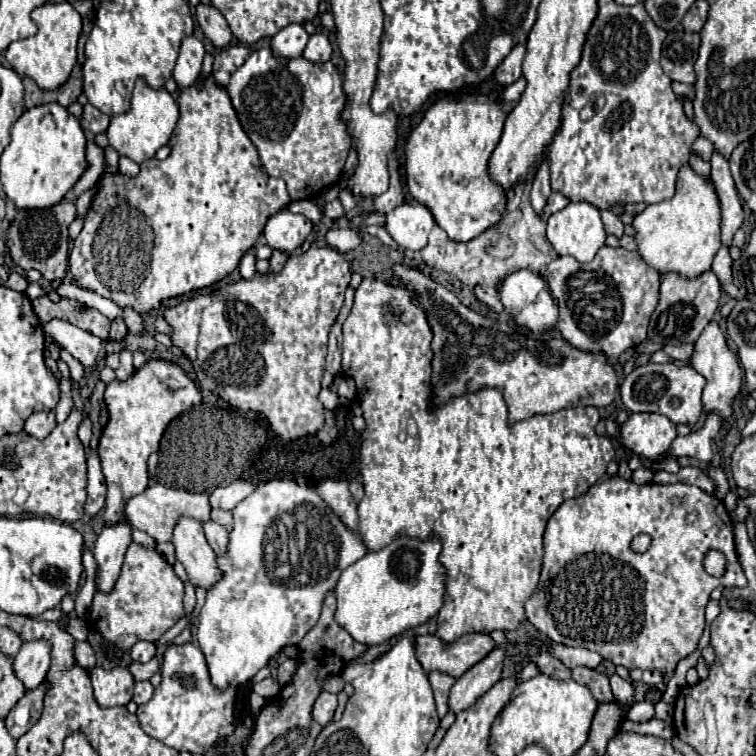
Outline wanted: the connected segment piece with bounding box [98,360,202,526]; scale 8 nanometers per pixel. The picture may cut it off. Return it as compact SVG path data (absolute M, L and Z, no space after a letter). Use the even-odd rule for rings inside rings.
M150 360L140 370L134 372L126 382L110 382L106 386L104 400L108 404L110 420L100 438L98 456L102 462L102 472L106 476L106 506L104 506L104 526L118 524L124 518L124 500L144 492L150 484L148 456L158 450L160 438L172 418L202 400L198 386L184 374L182 368L164 360Z

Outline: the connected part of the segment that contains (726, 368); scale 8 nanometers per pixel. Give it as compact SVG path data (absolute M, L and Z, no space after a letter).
M710 322L700 338L696 340L696 350L694 350L694 356L692 356L692 366L708 380L706 388L704 388L704 394L702 394L702 404L704 404L704 412L706 414L716 414L720 416L720 420L724 422L726 418L732 416L734 412L734 400L742 388L742 368L738 364L738 358L734 352L730 352L728 344L726 344L726 338L718 326L718 322Z

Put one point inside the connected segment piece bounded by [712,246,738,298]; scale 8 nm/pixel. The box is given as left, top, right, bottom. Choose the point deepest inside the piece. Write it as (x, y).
(721, 267)

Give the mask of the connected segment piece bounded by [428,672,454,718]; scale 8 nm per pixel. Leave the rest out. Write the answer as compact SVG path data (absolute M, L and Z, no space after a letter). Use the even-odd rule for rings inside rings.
M430 672L430 674L428 674L428 680L430 680L432 692L434 692L438 716L444 718L446 712L448 712L448 690L452 688L454 678L448 676L448 674L442 674L442 672Z

